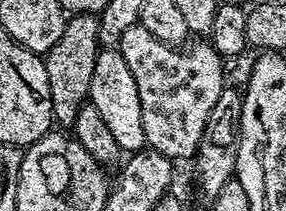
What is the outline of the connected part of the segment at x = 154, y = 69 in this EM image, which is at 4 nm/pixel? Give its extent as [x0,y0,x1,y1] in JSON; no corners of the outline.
[117,23,223,162]

